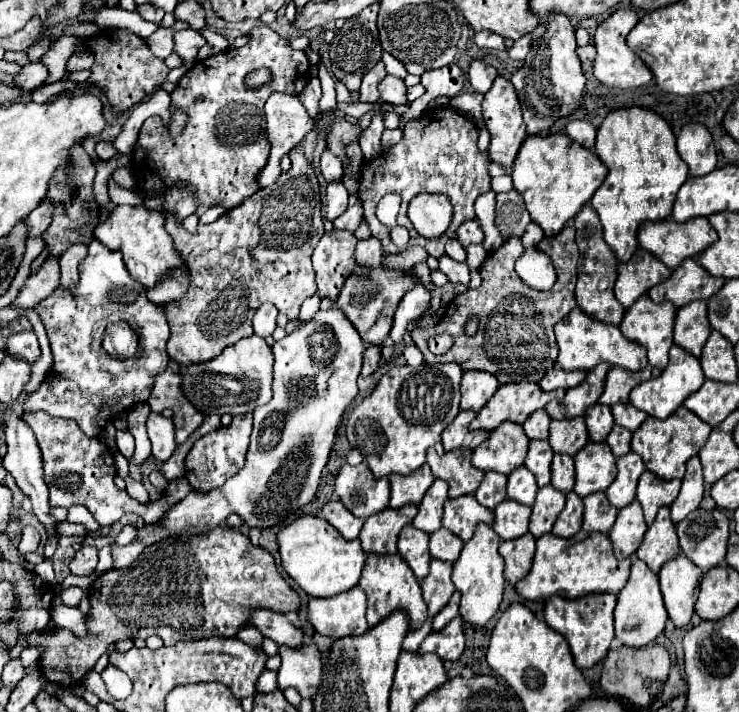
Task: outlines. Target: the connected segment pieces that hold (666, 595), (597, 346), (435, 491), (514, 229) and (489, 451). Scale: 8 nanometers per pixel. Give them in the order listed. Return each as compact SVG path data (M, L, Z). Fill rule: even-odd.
M683 553L671 561L667 561L659 571L661 593L665 601L665 609L675 627L685 627L691 621L697 587L703 577L703 571L697 569Z
M575 307L565 319L561 319L555 325L555 337L557 337L557 347L559 347L557 363L565 371L575 371L575 369L591 371L595 365L599 365L603 361L607 361L611 365L625 367L629 371L637 371L637 369L643 369L647 365L647 353L645 353L643 345L627 339L619 331L619 327L607 325L603 321L589 317L579 307Z
M435 479L435 483L429 487L429 493L425 493L421 505L419 505L419 513L413 519L413 527L425 531L425 533L433 533L441 527L441 513L443 513L443 503L447 499L447 485L441 479Z
M511 189L507 193L497 193L497 217L495 223L505 239L521 237L525 227L531 223L531 217L525 209L523 197Z
M503 423L491 431L489 439L473 451L473 467L481 471L497 471L509 475L525 461L529 437L517 423Z

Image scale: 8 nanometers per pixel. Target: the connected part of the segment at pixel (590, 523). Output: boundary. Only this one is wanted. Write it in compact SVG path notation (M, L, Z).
M593 493L583 499L583 529L607 533L617 517L617 509L607 501L605 493Z

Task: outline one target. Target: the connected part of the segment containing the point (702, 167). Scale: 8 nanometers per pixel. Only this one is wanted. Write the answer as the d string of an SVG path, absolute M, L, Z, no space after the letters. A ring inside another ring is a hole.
M701 123L683 125L677 137L677 151L687 163L691 177L703 177L717 167L717 151L711 133Z

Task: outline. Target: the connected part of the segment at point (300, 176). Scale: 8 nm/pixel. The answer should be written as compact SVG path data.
M293 149L289 157L293 163L289 173L283 173L273 187L257 191L217 221L199 225L195 235L165 211L163 195L143 199L147 209L163 213L165 229L191 271L187 293L163 305L171 327L167 353L181 367L205 363L239 339L251 337L253 315L263 303L273 303L287 319L297 319L301 303L315 295L311 253L323 235L319 181L299 149Z

